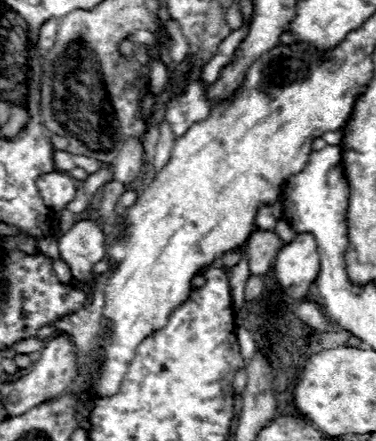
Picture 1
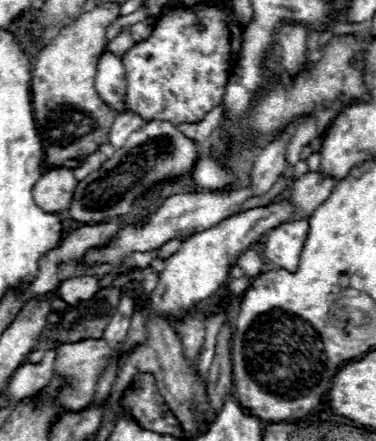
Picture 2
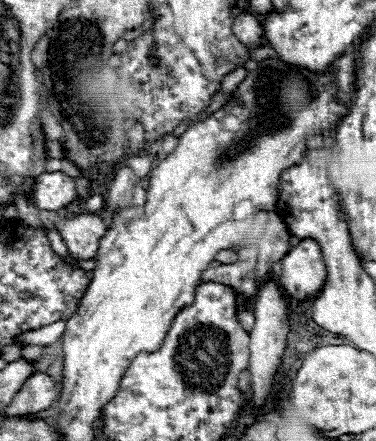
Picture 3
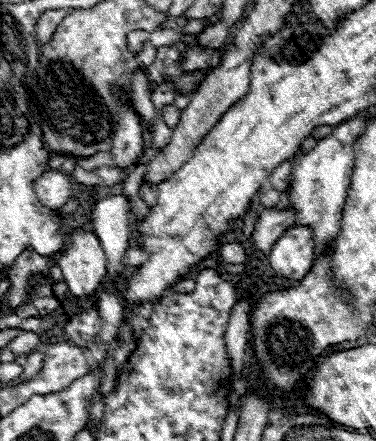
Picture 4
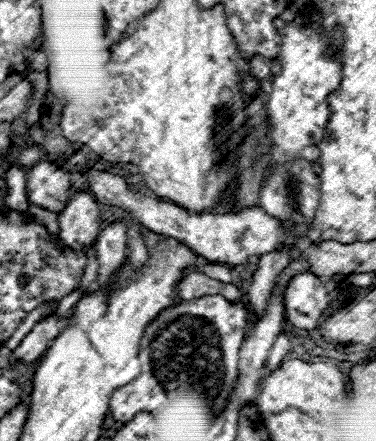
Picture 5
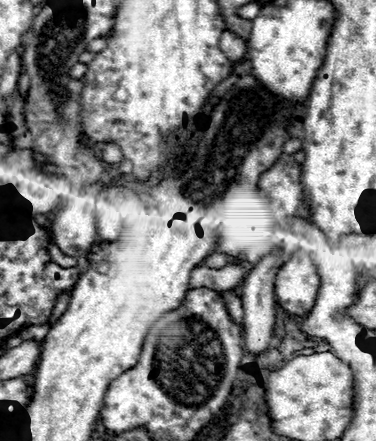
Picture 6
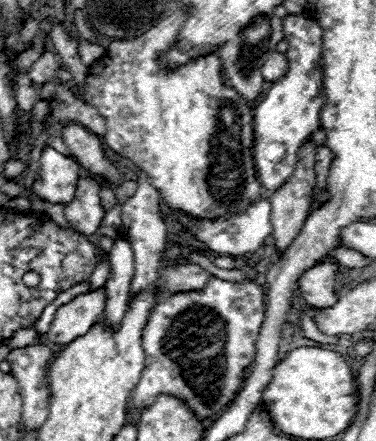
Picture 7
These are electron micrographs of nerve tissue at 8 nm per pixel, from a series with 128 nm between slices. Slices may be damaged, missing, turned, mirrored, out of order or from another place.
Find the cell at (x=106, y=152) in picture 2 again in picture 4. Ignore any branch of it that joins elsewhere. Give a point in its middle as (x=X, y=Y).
(x=103, y=177)

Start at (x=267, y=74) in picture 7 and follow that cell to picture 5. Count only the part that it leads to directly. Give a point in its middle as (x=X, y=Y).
(x=261, y=69)

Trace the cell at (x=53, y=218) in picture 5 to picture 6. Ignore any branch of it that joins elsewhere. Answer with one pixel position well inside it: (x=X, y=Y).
(x=63, y=259)

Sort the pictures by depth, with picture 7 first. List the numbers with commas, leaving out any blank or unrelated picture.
7, 5, 6, 3, 1, 4, 2

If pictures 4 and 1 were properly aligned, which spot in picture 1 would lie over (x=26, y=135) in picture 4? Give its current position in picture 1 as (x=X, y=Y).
(x=29, y=135)

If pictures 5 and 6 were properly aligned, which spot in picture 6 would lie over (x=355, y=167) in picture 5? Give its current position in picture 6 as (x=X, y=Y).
(x=336, y=157)

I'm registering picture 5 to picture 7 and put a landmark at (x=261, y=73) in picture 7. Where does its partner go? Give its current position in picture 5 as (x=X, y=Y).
(x=259, y=85)

